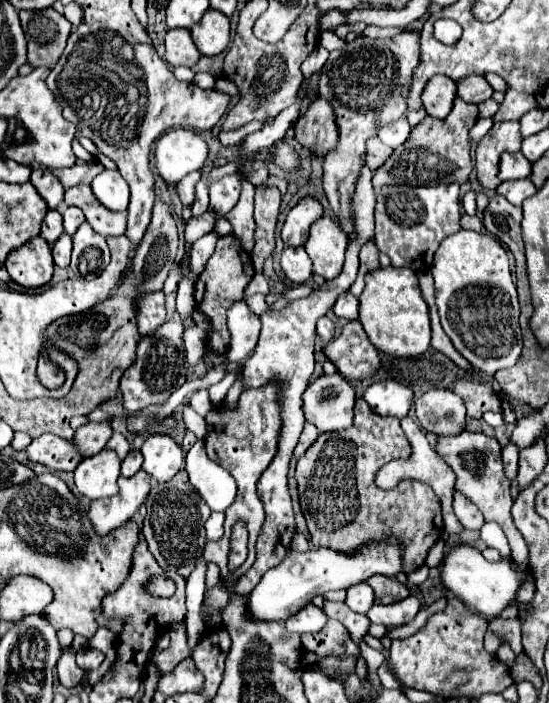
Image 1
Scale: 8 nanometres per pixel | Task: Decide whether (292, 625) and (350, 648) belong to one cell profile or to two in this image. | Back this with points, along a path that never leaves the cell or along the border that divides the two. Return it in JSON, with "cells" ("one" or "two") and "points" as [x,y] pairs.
{"cells":"two","points":[[301,636],[303,636],[305,633],[318,633],[319,631],[321,631],[321,629],[323,629],[323,627],[325,627],[328,618]]}

